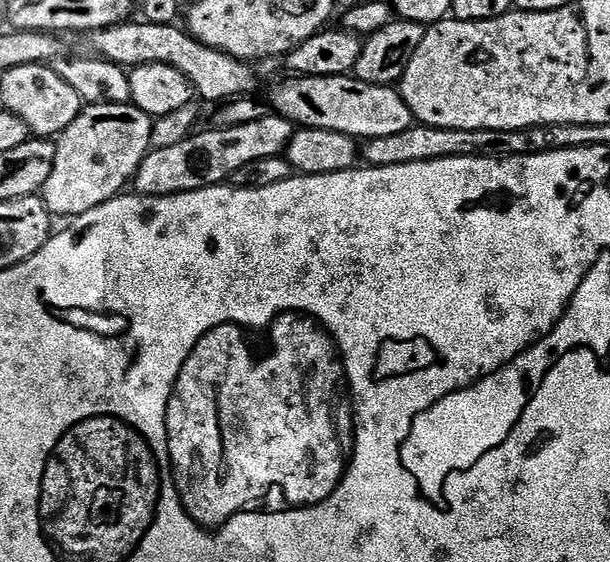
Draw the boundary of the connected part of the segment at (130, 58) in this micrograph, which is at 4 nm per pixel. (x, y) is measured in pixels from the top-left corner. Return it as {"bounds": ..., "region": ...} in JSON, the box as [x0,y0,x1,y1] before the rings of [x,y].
{"bounds":[90,21,255,101],"region":[[[124,21],[90,32],[91,47],[96,56],[124,69],[134,69],[141,65],[169,65],[177,69],[191,82],[192,92],[203,99],[221,99],[227,101],[234,97],[247,97],[255,87],[255,75],[251,72],[252,64],[242,59],[226,55],[224,51],[213,49],[199,43],[182,26],[153,25],[142,21]]]}

